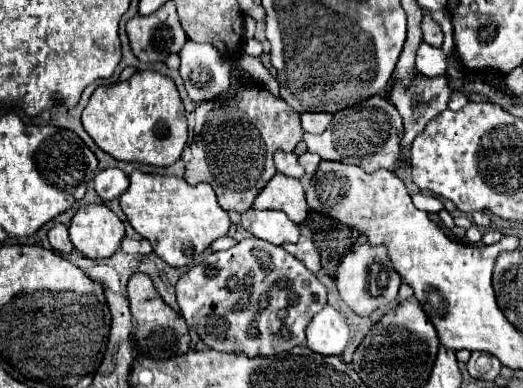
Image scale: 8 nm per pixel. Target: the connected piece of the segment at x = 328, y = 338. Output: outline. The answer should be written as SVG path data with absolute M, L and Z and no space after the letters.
M325 305L307 327L307 347L321 355L341 355L349 341L349 329L343 317Z

